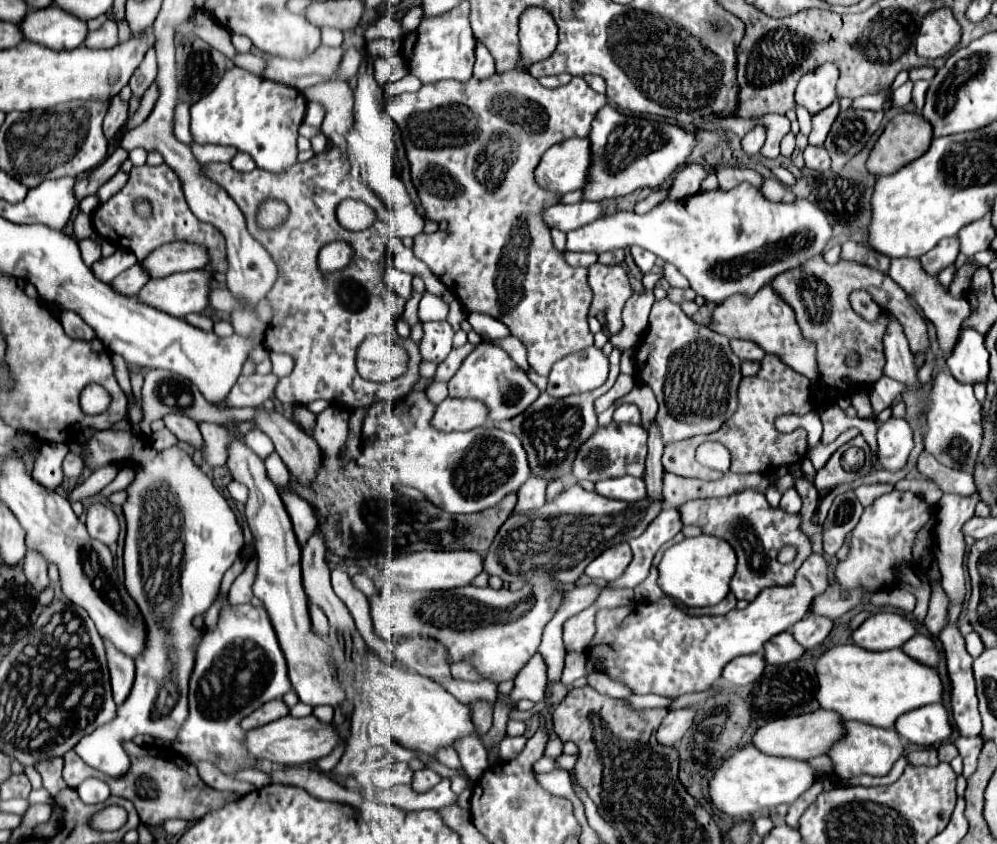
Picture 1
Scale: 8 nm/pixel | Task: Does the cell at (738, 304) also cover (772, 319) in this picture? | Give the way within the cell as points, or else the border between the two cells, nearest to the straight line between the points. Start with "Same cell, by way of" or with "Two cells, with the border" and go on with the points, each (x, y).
Same cell, by way of (757, 325)

